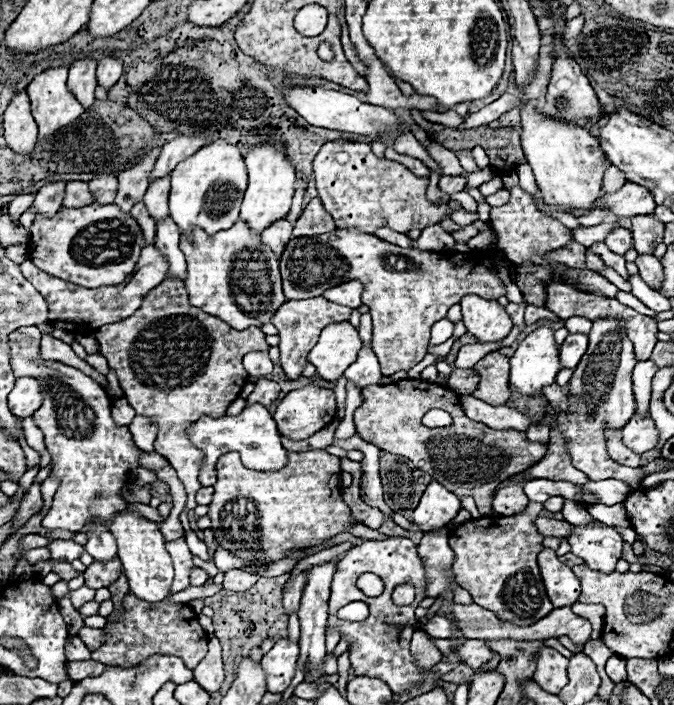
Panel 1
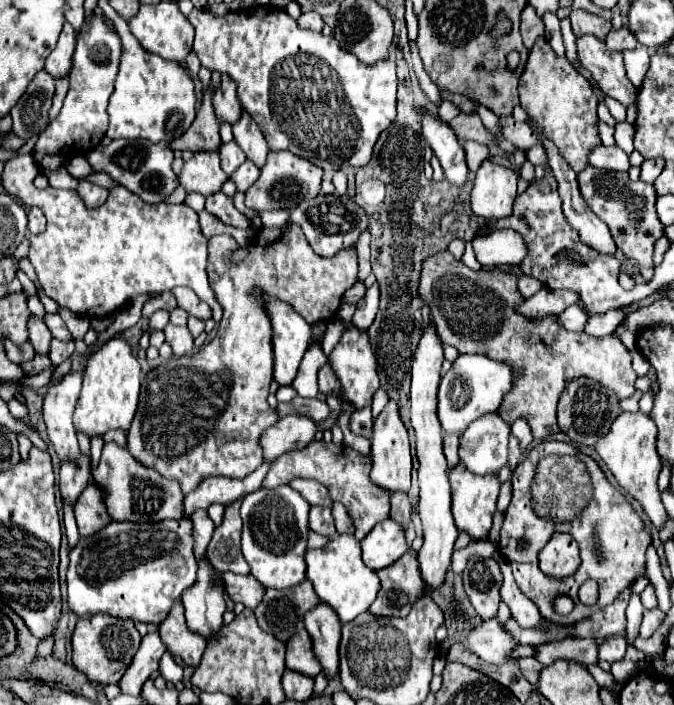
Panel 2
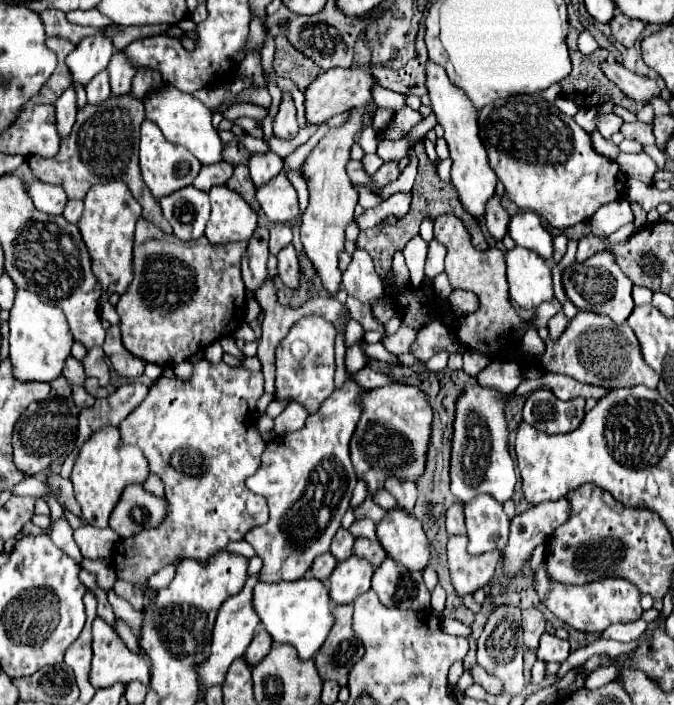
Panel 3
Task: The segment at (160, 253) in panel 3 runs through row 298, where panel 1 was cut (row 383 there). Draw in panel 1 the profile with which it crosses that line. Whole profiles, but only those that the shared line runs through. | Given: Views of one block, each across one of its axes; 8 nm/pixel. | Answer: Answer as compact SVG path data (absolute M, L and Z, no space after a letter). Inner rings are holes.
M168 278L150 290L136 314L124 322L106 324L96 330L100 354L116 372L124 398L138 416L148 416L158 426L154 450L162 454L182 480L188 502L186 510L194 510L196 492L200 490L198 474L204 452L192 446L186 430L202 416L220 418L238 398L246 384L242 356L248 350L268 350L264 332L256 326L248 330L232 330L220 318L212 318L196 310L188 302L184 282Z

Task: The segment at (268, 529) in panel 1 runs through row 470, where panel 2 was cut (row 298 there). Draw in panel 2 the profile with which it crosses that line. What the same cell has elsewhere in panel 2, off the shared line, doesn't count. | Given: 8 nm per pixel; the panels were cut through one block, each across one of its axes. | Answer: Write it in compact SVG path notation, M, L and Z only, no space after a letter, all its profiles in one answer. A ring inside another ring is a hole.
M284 224L280 228L262 228L248 246L248 254L242 262L232 262L232 254L240 246L232 236L212 236L208 240L208 278L216 292L216 298L224 310L218 324L218 332L212 342L200 348L194 356L170 358L158 368L144 374L140 388L140 402L134 420L128 430L128 450L134 458L140 458L144 466L156 468L164 478L180 482L182 492L188 494L206 476L246 478L262 464L258 446L260 434L278 422L276 410L268 406L266 396L272 382L274 354L272 354L272 322L254 292L262 292L268 298L278 298L290 304L308 324L334 320L340 308L344 292L354 286L358 276L356 254L338 254L336 258L320 258L308 246L304 232L298 224Z

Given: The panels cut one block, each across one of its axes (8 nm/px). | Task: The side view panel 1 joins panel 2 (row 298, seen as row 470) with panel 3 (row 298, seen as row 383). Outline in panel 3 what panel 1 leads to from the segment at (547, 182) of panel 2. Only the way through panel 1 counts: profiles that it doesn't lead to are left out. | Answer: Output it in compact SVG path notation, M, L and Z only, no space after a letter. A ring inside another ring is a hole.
M600 250L592 258L588 258L586 262L574 262L570 268L566 268L562 282L564 282L564 290L568 294L568 300L578 310L604 314L604 316L612 318L618 326L624 324L626 318L634 310L634 302L632 302L632 296L630 296L632 280L616 264L612 250Z

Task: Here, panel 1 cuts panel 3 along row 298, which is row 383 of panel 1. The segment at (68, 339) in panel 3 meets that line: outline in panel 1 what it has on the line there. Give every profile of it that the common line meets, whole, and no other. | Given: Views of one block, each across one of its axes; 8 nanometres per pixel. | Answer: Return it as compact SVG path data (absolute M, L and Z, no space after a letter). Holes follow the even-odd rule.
M20 376L16 378L16 384L12 392L8 394L8 406L14 416L28 418L32 416L42 404L42 390L36 378L32 376Z

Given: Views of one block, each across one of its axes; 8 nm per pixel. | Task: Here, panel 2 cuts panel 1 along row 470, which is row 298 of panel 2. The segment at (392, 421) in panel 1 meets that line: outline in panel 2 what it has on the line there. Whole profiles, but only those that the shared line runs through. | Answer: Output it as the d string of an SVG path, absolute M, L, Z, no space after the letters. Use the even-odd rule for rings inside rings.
M448 250L424 260L420 294L430 306L436 332L444 344L454 346L464 354L476 352L490 356L492 360L520 370L520 376L512 382L512 390L504 396L498 412L504 420L508 420L508 424L514 424L516 418L526 416L536 440L544 440L560 432L556 424L556 404L564 384L572 378L594 378L612 388L620 400L634 394L636 372L632 368L630 352L618 338L608 336L614 332L616 322L624 318L620 310L590 316L584 324L584 332L590 336L574 334L562 326L556 326L554 316L544 320L526 320L514 312L514 306L522 302L520 292L516 290L516 274L502 270L474 272L460 260L454 260Z

